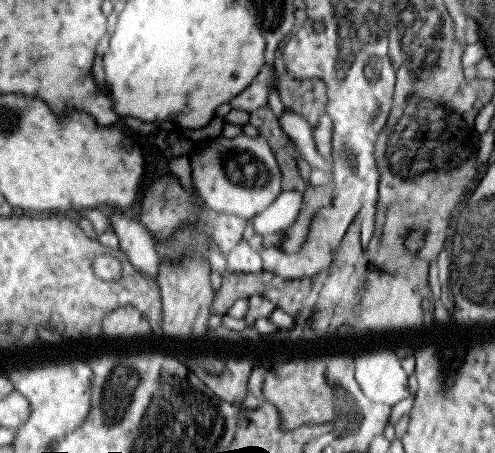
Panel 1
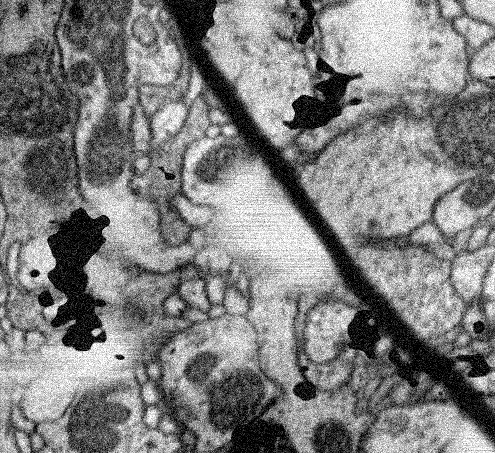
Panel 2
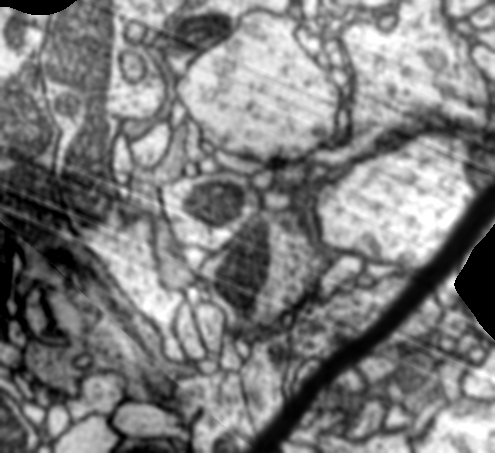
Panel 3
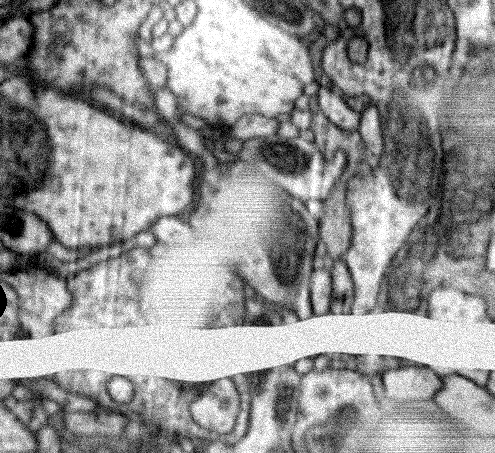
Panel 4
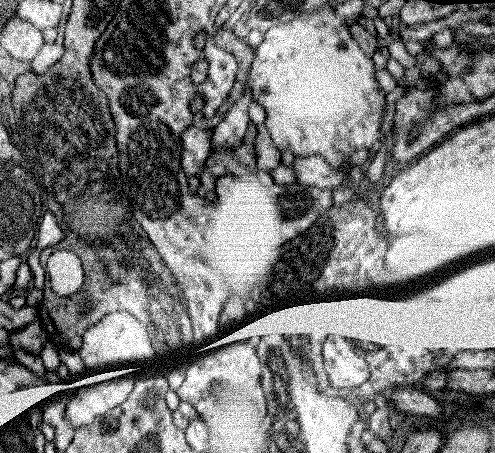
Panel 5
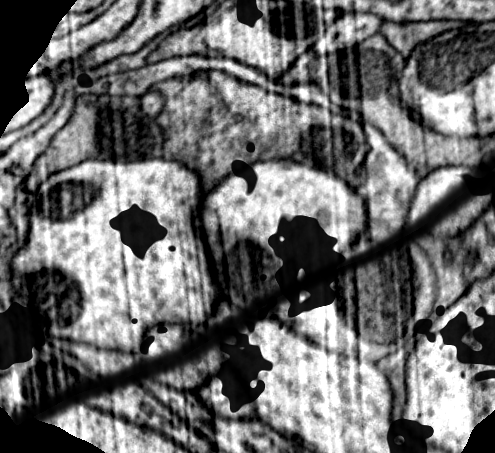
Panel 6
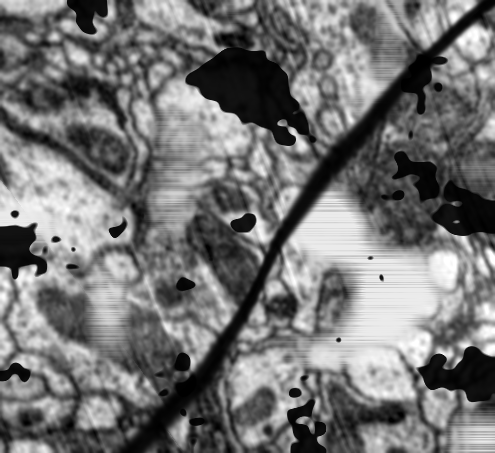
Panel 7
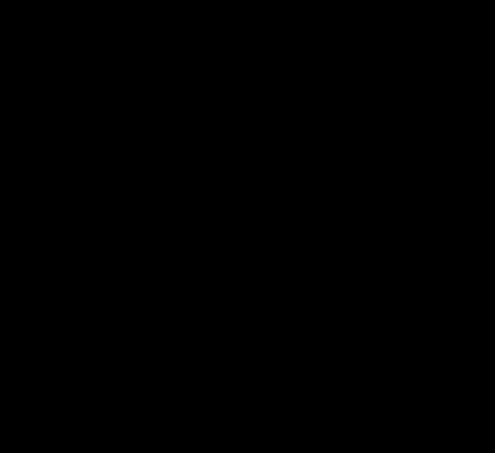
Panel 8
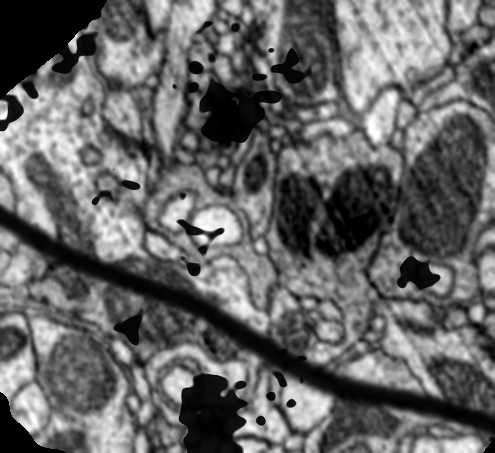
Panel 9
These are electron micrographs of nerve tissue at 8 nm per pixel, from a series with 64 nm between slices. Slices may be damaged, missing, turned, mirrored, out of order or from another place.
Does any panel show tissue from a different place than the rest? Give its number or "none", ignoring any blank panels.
6

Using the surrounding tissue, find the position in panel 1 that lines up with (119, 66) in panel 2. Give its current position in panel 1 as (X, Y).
(339, 64)

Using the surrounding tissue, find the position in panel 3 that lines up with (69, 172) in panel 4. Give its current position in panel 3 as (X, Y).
(455, 195)

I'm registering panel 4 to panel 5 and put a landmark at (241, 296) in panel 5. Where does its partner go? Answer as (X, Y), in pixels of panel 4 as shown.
(330, 260)

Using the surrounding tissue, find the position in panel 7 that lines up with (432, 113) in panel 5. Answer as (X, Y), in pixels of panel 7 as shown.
(89, 133)

